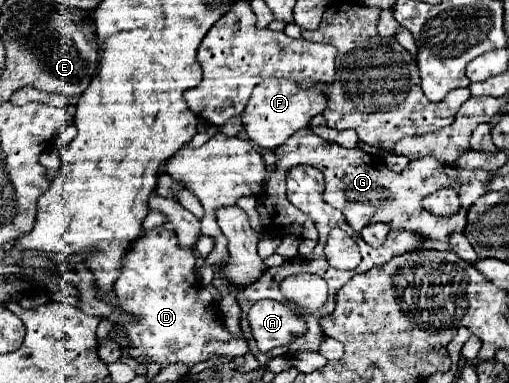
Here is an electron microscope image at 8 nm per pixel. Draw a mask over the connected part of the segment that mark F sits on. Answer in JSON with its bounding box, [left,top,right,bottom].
[242,79,326,149]

